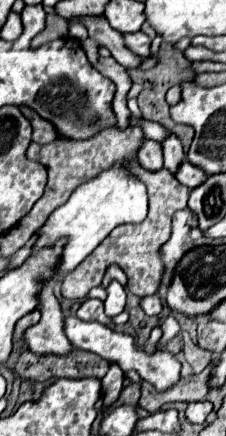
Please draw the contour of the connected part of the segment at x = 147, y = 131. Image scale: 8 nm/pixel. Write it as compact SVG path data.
M132 118L130 120L132 124L138 124L138 126L142 126L142 130L144 130L144 136L146 138L150 138L150 140L156 140L156 142L164 142L164 138L170 134L164 126L160 126L158 122L146 122L146 120L138 120L138 118Z

